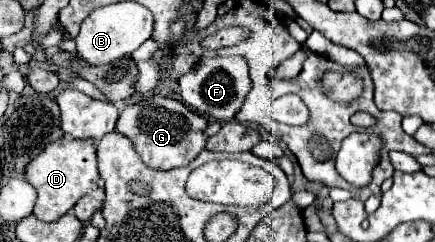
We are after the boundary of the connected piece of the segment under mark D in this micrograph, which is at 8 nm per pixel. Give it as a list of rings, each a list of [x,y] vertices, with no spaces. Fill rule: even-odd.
[[[60,138],[48,144],[24,170],[26,180],[36,190],[34,216],[42,222],[54,222],[74,208],[74,204],[90,190],[98,188],[100,174],[96,166],[96,144],[94,140],[72,140]]]

